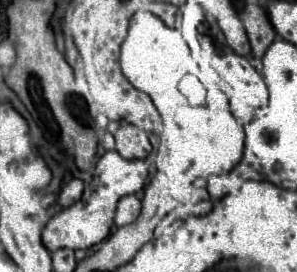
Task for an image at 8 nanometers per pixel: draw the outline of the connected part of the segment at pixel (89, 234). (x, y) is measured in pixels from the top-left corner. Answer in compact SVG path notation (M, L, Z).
M106 151L100 157L100 161L96 163L92 181L86 185L82 199L70 207L62 209L60 213L56 213L44 227L44 231L42 231L44 247L48 251L56 251L62 247L90 249L90 247L102 243L110 235L110 229L114 225L114 211L116 211L118 199L124 195L138 193L144 187L146 179L148 179L146 161L140 161L140 159L128 161L128 159L120 157L116 151Z

